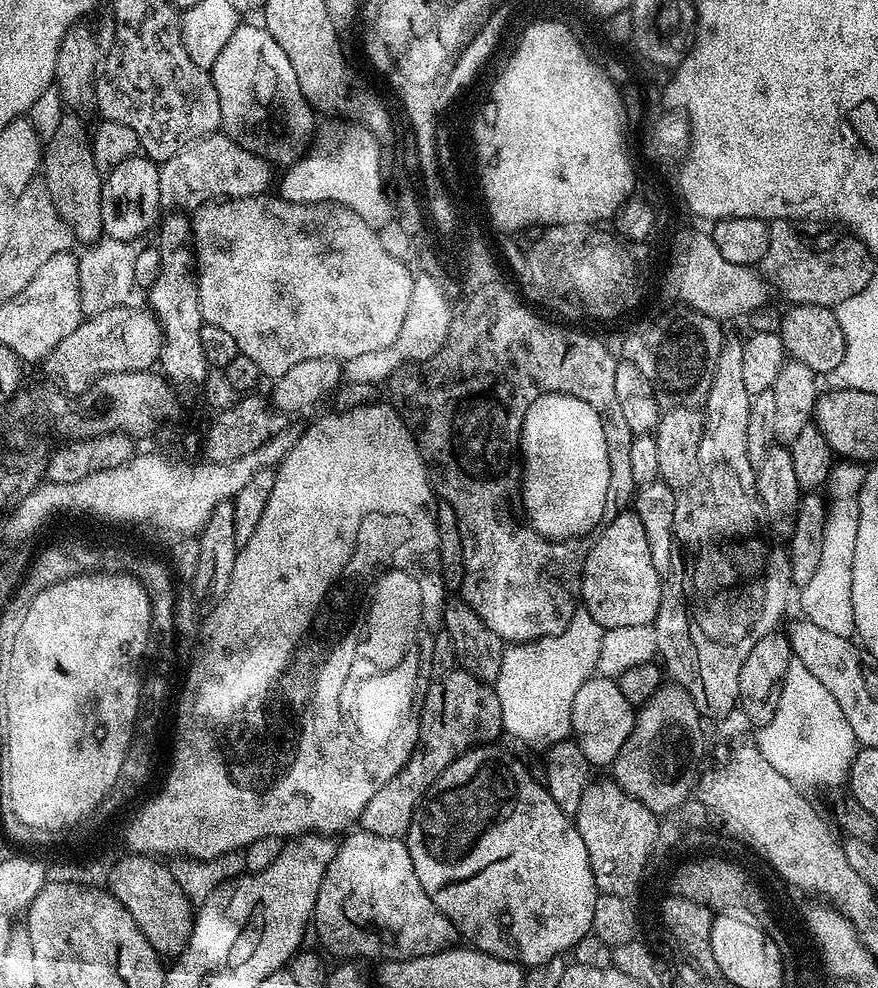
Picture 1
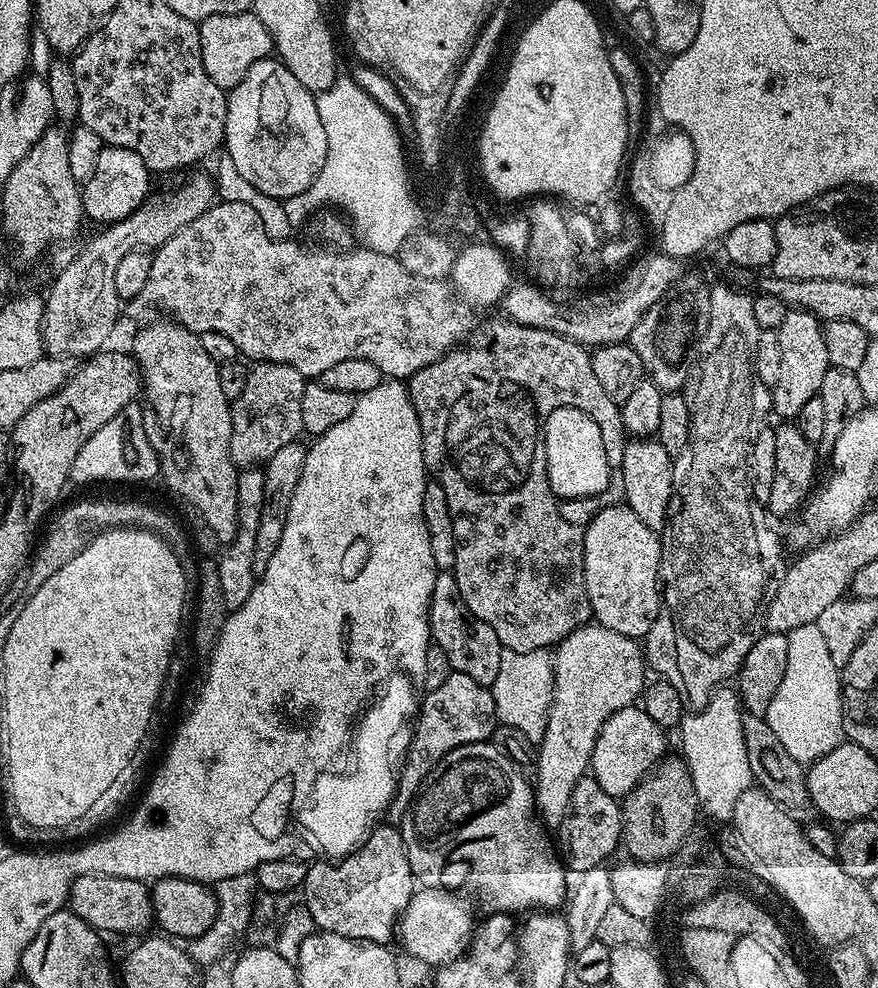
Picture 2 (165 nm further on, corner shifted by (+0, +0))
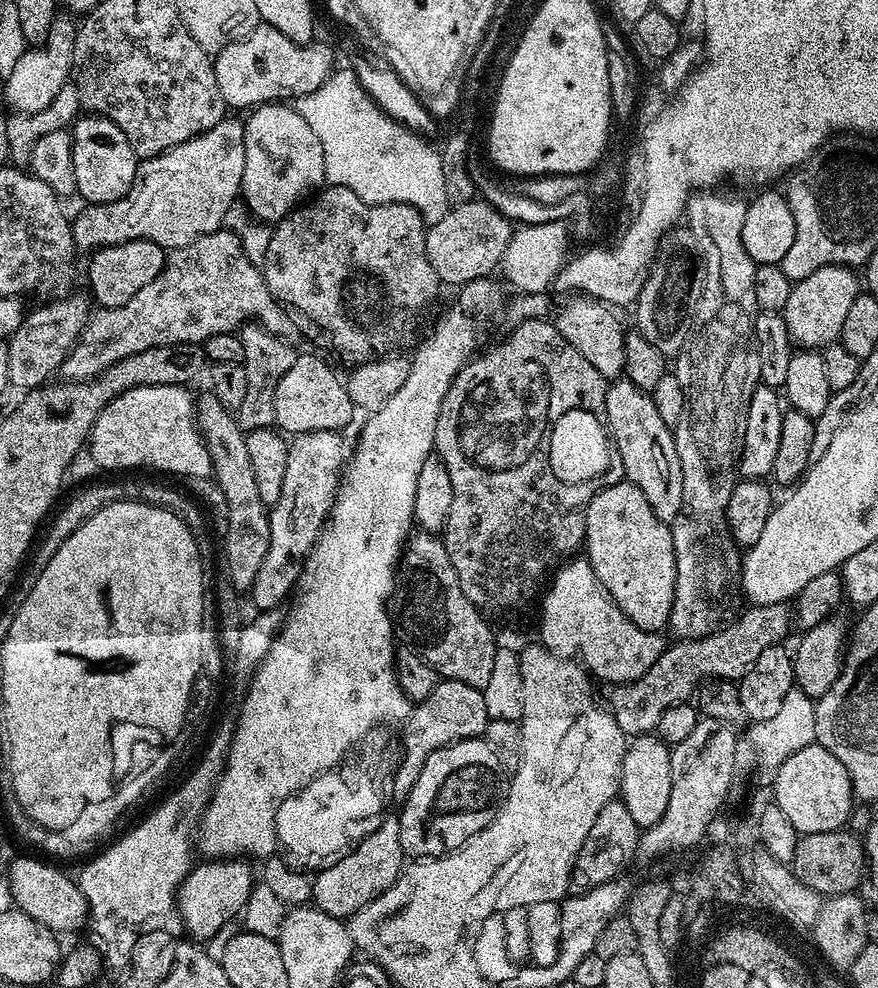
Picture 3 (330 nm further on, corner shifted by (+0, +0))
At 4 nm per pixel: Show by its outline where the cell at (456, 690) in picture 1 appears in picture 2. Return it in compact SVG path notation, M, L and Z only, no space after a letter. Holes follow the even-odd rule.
M451 672L442 682L442 686L423 693L418 704L418 715L412 729L412 741L408 754L404 757L404 766L398 773L394 784L392 800L386 809L389 821L399 822L409 813L412 799L420 791L420 783L425 780L430 770L458 746L483 744L497 728L496 708L491 687L474 682L474 678L461 672Z

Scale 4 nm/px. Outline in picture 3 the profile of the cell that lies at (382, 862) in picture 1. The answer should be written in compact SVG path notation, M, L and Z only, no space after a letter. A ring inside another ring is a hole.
M396 814L387 816L381 819L378 830L374 830L357 848L346 854L346 858L315 873L312 882L315 907L337 918L350 918L358 910L362 910L362 906L381 896L400 877L406 863L400 845L400 817Z

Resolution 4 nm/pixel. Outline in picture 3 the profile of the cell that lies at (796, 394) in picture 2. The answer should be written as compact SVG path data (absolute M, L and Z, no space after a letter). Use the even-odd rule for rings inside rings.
M835 264L822 266L822 270L814 270L814 274L793 283L782 313L793 345L804 350L823 350L839 341L846 313L854 306L854 298L862 295L862 280L856 275L853 269Z

